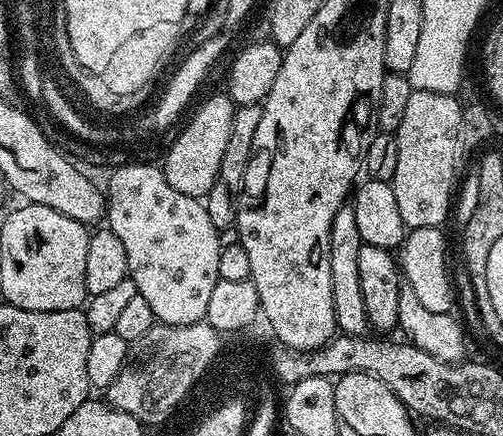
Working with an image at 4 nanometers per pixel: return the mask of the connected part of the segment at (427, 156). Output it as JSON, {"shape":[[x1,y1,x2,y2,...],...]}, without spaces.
{"shape":[[412,90,409,96,405,116,401,116,401,124,398,130,394,131,397,140,397,172,393,172,390,180,404,227,416,230,444,225,443,214,447,212,448,194,454,192,460,185,459,177,463,174,463,157,466,156,467,146,469,146,469,140,462,132,462,112,465,106,463,102,459,103,459,100,454,94,421,92,420,90]]}

